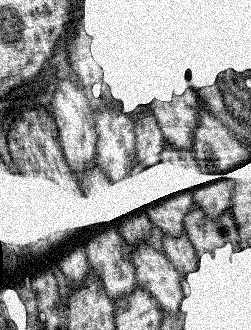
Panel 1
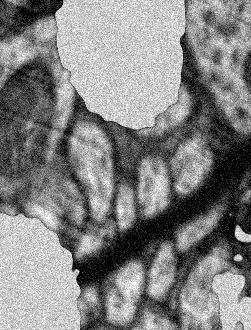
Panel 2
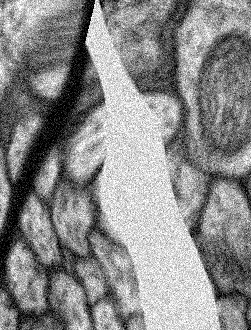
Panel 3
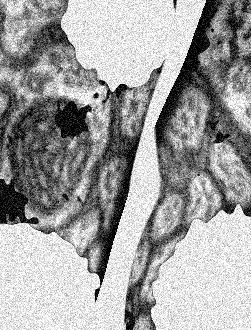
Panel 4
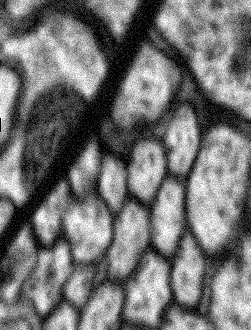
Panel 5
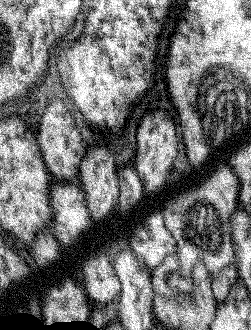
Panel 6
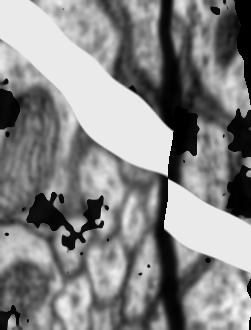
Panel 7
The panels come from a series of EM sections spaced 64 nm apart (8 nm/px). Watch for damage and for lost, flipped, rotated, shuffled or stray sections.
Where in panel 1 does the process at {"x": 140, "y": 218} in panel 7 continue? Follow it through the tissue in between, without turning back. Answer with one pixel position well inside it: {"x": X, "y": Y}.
{"x": 149, "y": 143}

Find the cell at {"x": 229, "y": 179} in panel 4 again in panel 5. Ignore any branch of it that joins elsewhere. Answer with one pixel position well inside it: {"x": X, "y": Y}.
{"x": 183, "y": 137}

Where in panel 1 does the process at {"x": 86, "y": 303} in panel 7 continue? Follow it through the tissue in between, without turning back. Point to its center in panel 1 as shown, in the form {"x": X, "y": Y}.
{"x": 216, "y": 241}

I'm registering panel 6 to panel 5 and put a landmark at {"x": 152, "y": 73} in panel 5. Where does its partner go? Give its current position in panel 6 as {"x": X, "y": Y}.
{"x": 84, "y": 68}

